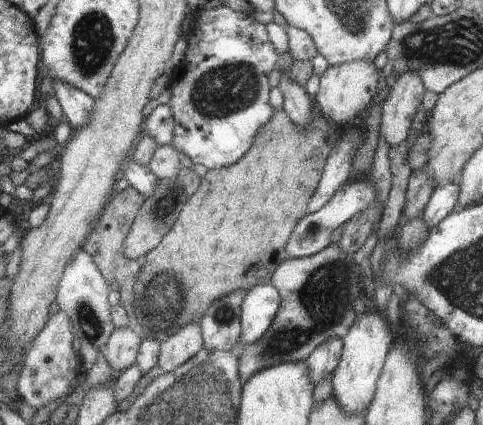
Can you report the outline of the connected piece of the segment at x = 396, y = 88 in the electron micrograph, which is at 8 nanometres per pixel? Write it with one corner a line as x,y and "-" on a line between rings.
415,66
400,74
383,102
378,142
384,139
389,148
399,146
409,136
413,117
422,108
426,90
419,72
414,70

